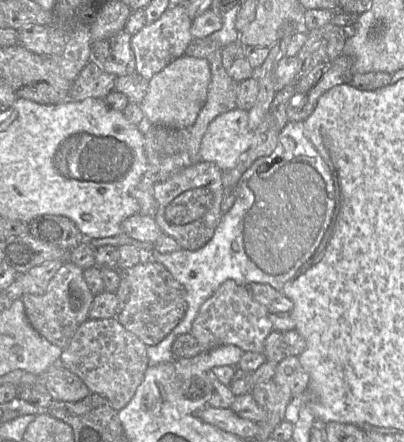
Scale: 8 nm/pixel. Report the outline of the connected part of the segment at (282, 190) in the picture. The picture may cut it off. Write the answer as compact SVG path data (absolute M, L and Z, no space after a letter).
M288 121L279 134L274 151L268 156L258 158L243 173L238 183L238 195L234 205L223 215L212 239L202 248L195 251L181 249L169 254L161 254L153 249L153 243L139 242L125 234L110 238L89 239L95 248L103 245L118 248L128 244L138 250L152 251L155 262L162 264L186 290L187 311L183 320L160 343L146 348L148 365L154 366L176 359L171 349L174 340L181 334L191 334L192 324L201 305L223 282L233 279L242 285L252 282L265 283L282 292L285 283L293 279L317 251L334 215L336 191L328 165L314 145L305 137L303 126L303 122Z

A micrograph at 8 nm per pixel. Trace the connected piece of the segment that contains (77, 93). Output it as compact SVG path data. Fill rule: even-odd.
M90 60L72 83L67 100L103 99L109 92L115 90L115 80L116 76L105 72Z

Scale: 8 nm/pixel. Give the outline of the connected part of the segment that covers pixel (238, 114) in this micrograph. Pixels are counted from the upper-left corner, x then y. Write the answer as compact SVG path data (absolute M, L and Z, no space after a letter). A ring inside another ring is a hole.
M237 107L217 116L202 138L200 160L214 163L222 171L234 168L253 142L248 120L248 112Z

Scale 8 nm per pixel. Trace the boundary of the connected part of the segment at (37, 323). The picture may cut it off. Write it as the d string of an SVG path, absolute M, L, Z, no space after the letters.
M70 261L65 262L50 280L44 294L23 294L26 317L31 326L47 341L65 349L79 326L89 319L94 296L85 281L83 270Z

